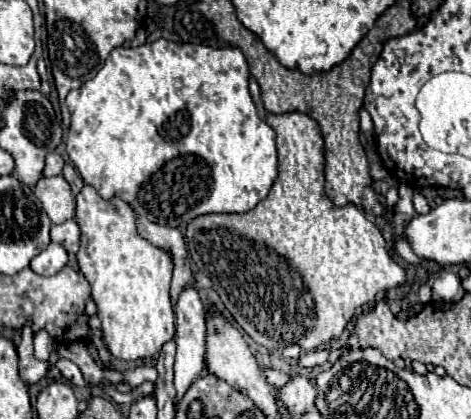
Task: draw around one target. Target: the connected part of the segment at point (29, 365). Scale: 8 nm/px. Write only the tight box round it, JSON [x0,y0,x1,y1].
[17,325,47,383]

